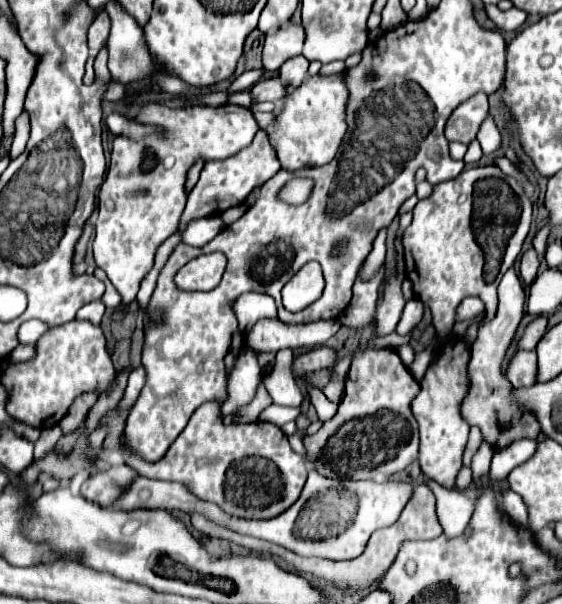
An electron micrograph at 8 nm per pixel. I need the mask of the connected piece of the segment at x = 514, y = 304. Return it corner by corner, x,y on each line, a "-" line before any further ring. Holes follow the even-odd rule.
511,268
499,284
499,308
497,308
495,318
491,322
481,324
477,338
471,346
473,360
469,362
468,366
471,390
469,390
467,402
463,404
461,410
469,424
475,424
481,428
485,442
491,444
495,450
507,448
509,444
523,440
523,438
537,440
537,436
541,434
541,428
539,428
539,422
537,422
537,416
533,414
533,410
529,410
527,406
519,404
513,398
513,386
509,384
503,368
507,350
515,338
521,318
525,316
525,300
527,300
527,296
521,286
521,280
517,278
517,274
-
497,378
501,378
501,382
497,382
-
505,388
509,390
507,398
505,398

